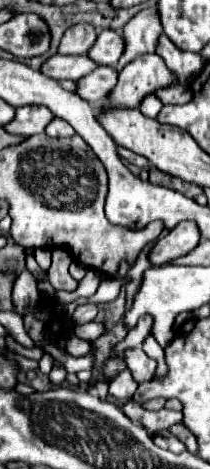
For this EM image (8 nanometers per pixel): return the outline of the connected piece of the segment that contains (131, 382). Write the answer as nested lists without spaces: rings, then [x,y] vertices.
[[[125,369],[123,373],[119,373],[111,385],[109,385],[109,393],[115,397],[115,399],[131,399],[135,395],[135,389],[137,389],[137,381],[133,379],[131,371]]]

